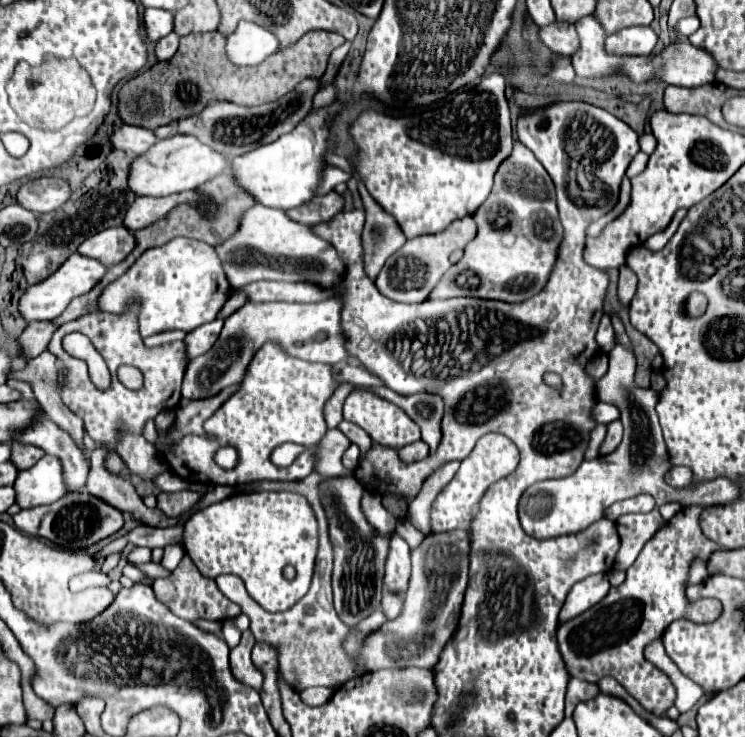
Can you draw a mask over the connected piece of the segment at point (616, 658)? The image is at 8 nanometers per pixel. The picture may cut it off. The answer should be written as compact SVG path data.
M702 506L682 508L644 546L634 566L630 566L630 570L626 572L626 580L618 588L610 588L610 592L596 606L592 606L592 610L580 614L580 618L572 618L572 622L560 624L558 648L572 678L596 684L600 682L600 678L612 676L652 714L666 714L666 710L674 706L674 684L662 670L658 670L644 658L644 646L658 638L666 630L666 626L678 618L708 624L722 614L720 602L688 602L684 594L690 562L696 556L708 562L710 554L720 548L716 542L708 540L702 534L698 522L700 512Z

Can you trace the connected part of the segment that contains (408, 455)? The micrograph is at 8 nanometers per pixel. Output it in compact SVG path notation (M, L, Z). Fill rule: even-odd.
M422 440L412 442L412 444L408 444L408 446L404 446L404 448L398 450L398 454L400 454L400 458L402 458L404 462L416 462L416 460L422 460L422 458L428 456L428 452L430 452L430 450L428 450L428 444L422 442Z

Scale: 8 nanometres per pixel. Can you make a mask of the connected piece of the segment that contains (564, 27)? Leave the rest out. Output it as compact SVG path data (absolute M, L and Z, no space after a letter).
M552 22L550 26L540 30L540 40L558 54L572 56L578 50L578 34L574 30L574 24L568 22Z

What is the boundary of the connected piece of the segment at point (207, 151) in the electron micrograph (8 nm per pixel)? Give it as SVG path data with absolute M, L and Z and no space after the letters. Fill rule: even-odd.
M170 136L164 140L158 140L148 154L138 156L132 160L128 186L136 196L170 196L176 192L196 190L206 180L216 178L218 174L226 172L230 168L230 162L226 156L218 154L210 146L204 146L194 136Z

